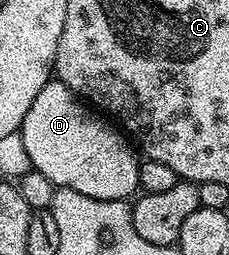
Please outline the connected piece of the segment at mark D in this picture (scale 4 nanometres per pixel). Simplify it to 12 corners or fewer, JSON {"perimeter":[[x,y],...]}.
{"perimeter":[[61,80],[19,134],[57,188],[128,200],[142,160]]}

